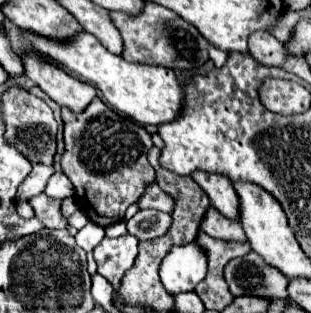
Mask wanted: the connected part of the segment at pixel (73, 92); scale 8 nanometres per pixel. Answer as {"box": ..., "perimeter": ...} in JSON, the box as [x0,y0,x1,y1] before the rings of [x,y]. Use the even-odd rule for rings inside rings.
{"box":[23,52,97,112],"perimeter":[[[35,52],[23,54],[25,74],[59,106],[69,108],[71,112],[83,112],[83,108],[97,96],[97,90],[91,84],[85,84],[61,68],[41,60]]]}

